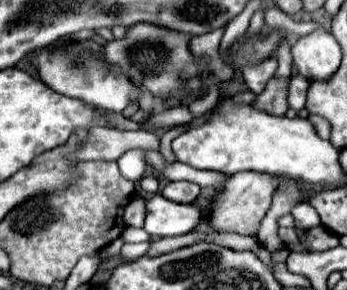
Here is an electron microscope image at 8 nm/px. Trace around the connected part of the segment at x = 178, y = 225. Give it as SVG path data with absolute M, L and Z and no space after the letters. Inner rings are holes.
M160 193L146 201L144 231L152 237L176 237L190 233L202 221L202 209L196 205L174 203Z

